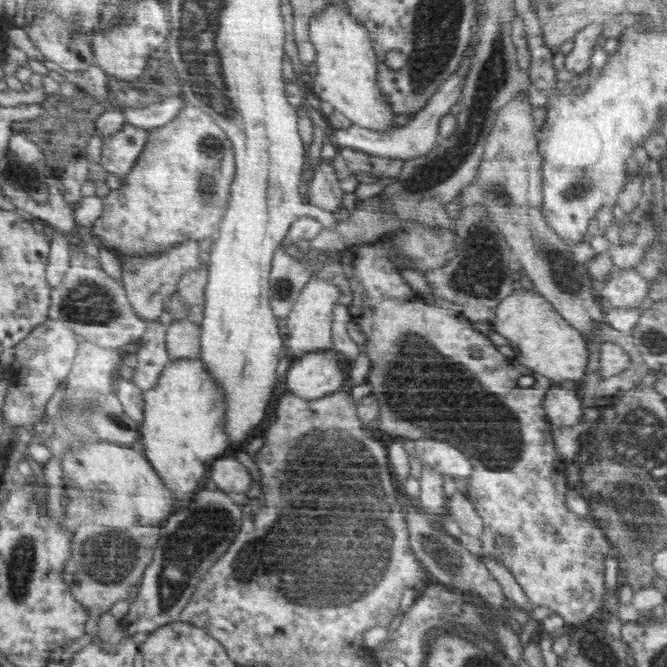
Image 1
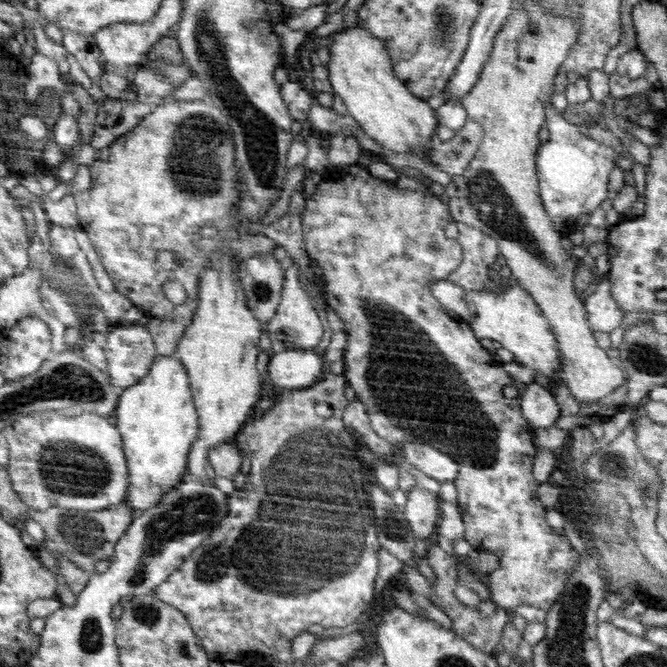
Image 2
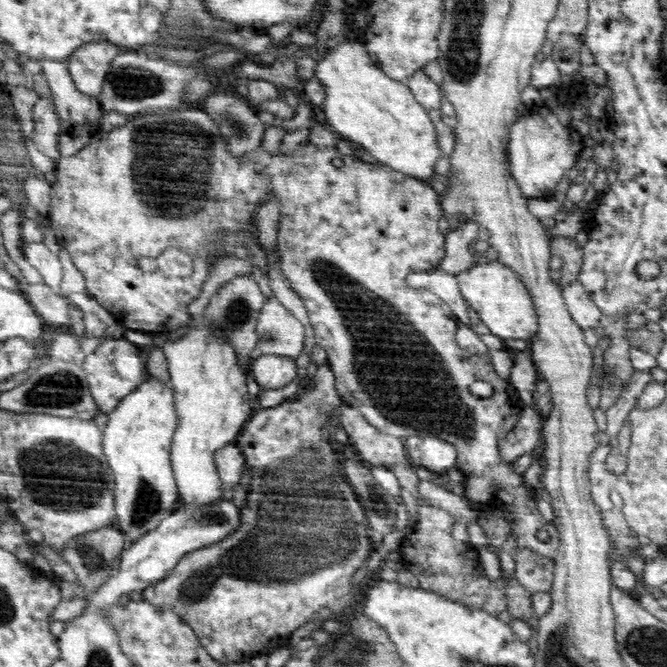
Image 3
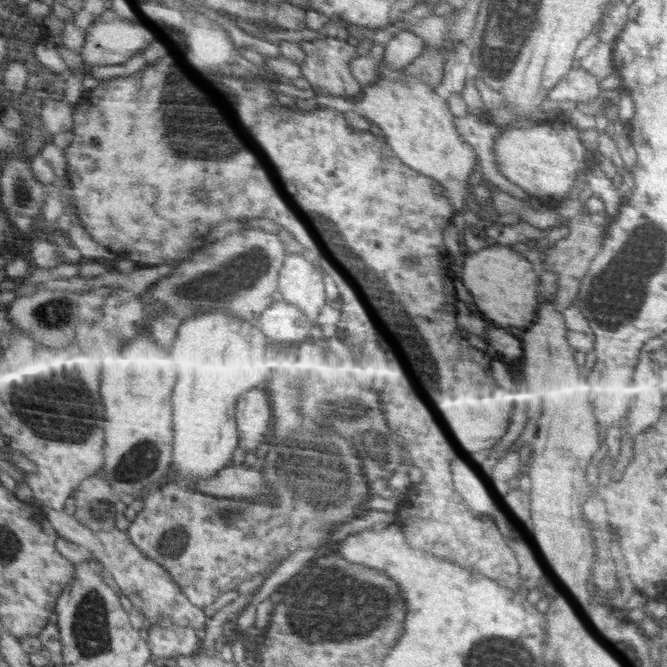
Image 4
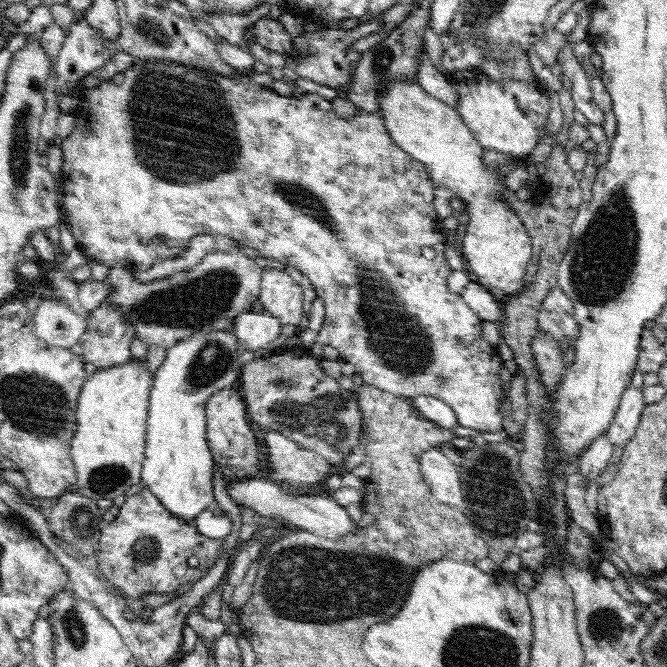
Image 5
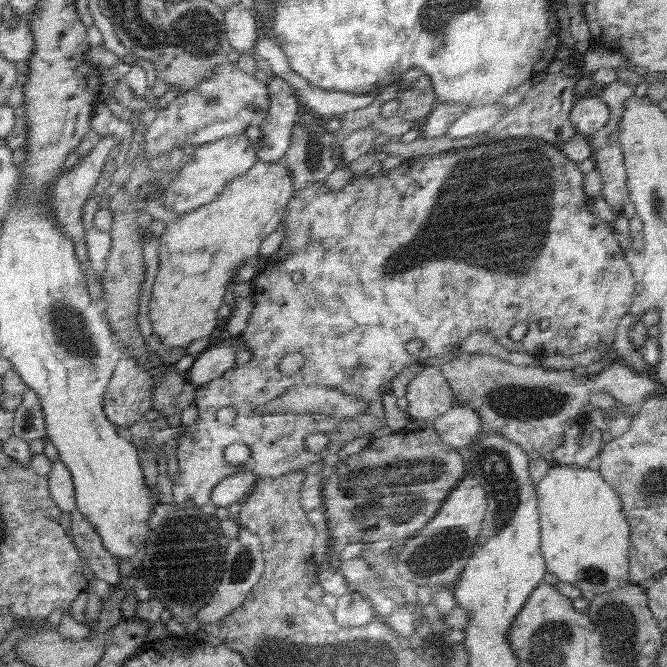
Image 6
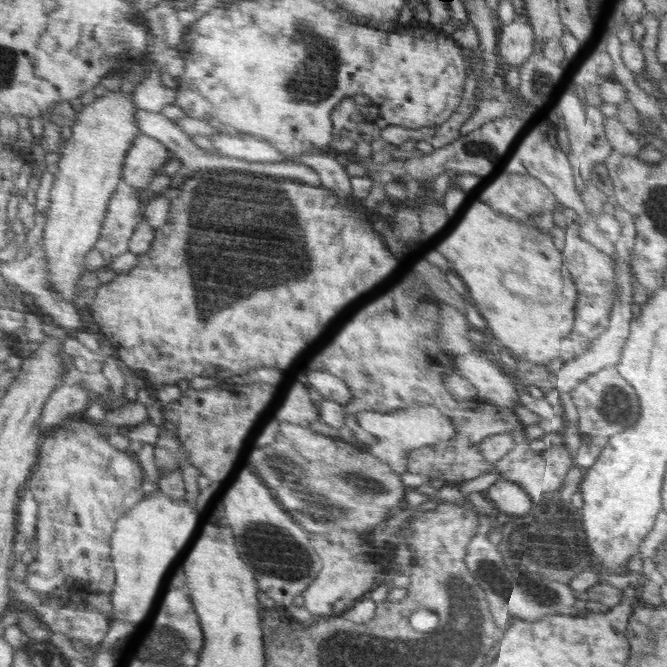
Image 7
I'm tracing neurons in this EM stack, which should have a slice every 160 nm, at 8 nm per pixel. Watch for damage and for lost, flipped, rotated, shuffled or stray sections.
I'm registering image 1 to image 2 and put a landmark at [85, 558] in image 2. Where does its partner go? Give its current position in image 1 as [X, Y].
[111, 587]

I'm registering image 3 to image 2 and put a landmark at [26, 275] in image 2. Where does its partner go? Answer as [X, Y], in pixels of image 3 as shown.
[10, 290]

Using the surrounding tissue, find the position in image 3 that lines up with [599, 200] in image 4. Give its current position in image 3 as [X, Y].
[577, 183]

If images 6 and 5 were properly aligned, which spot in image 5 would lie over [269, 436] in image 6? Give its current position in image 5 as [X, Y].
[412, 359]

